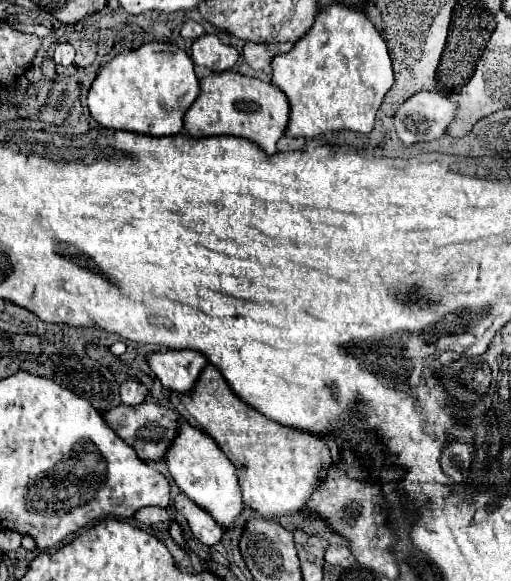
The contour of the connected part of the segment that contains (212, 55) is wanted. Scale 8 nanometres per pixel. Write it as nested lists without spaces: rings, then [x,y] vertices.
[[[202,35],[192,45],[192,59],[200,67],[220,73],[238,61],[238,51],[232,45],[224,45],[218,35]]]

